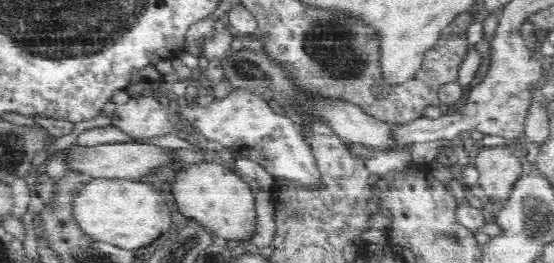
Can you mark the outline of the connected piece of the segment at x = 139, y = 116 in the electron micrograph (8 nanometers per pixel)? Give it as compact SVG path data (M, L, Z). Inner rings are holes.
M146 95L131 97L128 102L117 105L111 117L111 124L134 138L135 141L140 138L146 140L146 138L156 138L156 136L175 133L174 128L178 122L181 121L174 105L164 106L155 97L147 97Z

